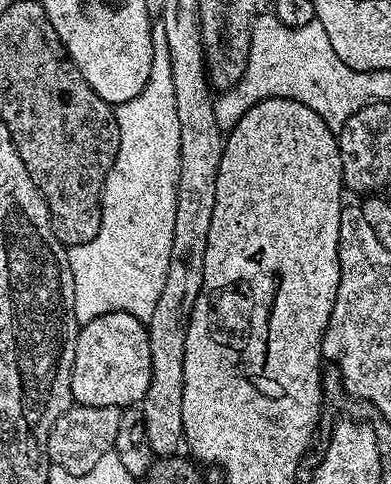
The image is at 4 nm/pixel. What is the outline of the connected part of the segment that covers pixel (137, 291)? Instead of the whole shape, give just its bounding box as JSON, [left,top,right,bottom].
[67,28,181,324]

